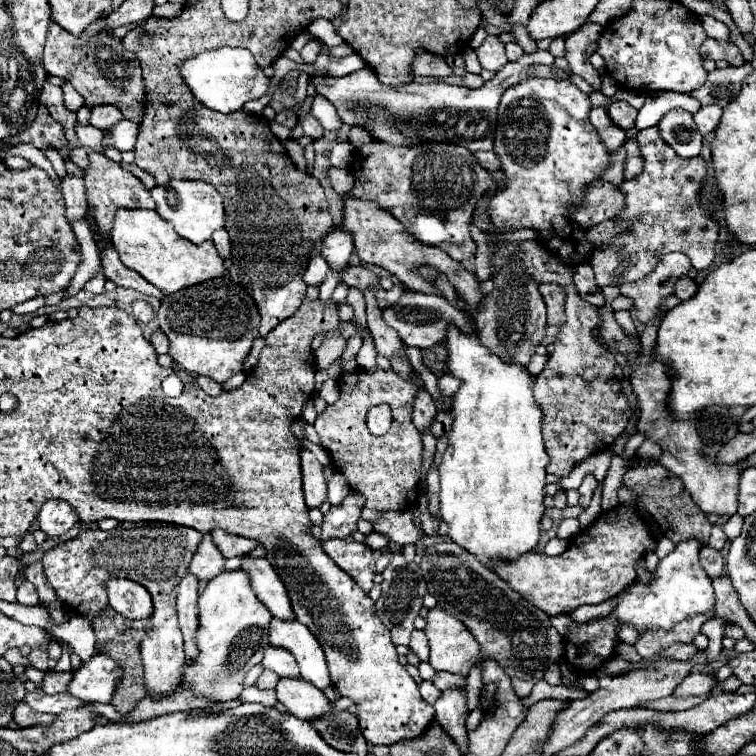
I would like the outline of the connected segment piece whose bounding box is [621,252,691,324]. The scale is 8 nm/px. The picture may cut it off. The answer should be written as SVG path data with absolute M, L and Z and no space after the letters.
M665 254L649 278L641 278L641 282L625 282L625 286L621 286L621 294L635 300L637 318L647 324L655 316L663 298L673 294L675 280L679 276L685 276L689 268L691 262L685 258L685 254Z

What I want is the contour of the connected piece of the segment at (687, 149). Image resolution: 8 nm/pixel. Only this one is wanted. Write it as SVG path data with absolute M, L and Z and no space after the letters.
M673 108L663 116L663 120L657 126L659 126L665 142L679 156L691 158L691 156L697 156L701 152L703 138L693 122L693 114L681 110L681 108Z

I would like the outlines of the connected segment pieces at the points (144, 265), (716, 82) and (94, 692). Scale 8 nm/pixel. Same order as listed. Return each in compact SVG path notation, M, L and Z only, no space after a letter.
M117 210L111 230L111 244L127 268L139 272L163 294L173 294L181 288L223 276L225 272L225 264L211 240L201 246L187 242L175 234L173 226L169 226L169 222L165 222L155 210Z
M745 62L743 66L729 66L725 70L709 72L707 82L701 88L689 92L689 96L697 98L701 102L701 106L717 104L717 106L725 108L739 94L741 82L749 72L751 72L749 62Z
M97 654L91 662L73 672L67 694L83 702L111 702L121 674L121 668L109 656Z

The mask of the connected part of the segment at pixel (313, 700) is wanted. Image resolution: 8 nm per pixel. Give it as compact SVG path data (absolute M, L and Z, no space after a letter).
M281 678L275 690L277 700L287 708L287 712L297 718L305 718L307 722L313 722L319 716L323 718L331 712L331 702L325 694L303 678Z

